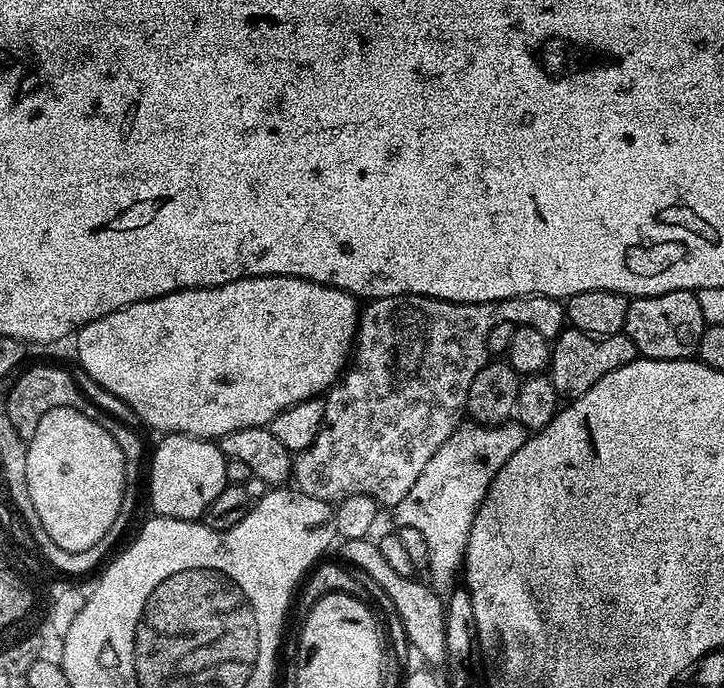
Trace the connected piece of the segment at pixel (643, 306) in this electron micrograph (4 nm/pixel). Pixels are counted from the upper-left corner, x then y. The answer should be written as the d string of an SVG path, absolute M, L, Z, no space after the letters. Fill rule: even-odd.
M674 290L657 296L629 299L623 335L634 342L637 353L646 360L687 360L697 355L706 325L696 292Z

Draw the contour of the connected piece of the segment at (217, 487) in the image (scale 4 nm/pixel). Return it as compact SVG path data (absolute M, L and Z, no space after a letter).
M168 434L156 448L156 453L151 453L152 469L146 472L146 492L148 488L148 500L152 503L152 512L157 516L174 518L175 520L199 521L204 512L222 494L222 490L228 485L226 478L226 466L228 461L220 453L219 443L210 440L199 440L196 436L181 436L179 434Z

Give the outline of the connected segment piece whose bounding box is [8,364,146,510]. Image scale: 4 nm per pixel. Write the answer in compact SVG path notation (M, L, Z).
M40 364L37 368L25 367L23 371L15 377L16 385L8 392L8 420L12 423L12 428L19 439L27 442L38 430L38 422L42 414L46 414L55 408L73 408L78 410L78 414L90 416L114 442L118 442L118 450L122 450L124 459L124 497L122 498L122 509L130 510L136 504L136 491L142 488L142 468L140 463L145 463L144 444L140 441L140 436L132 428L127 428L116 416L111 416L108 412L100 412L100 408L92 400L84 397L84 392L72 381L72 376L68 372L63 372L60 368L51 368L48 364Z

